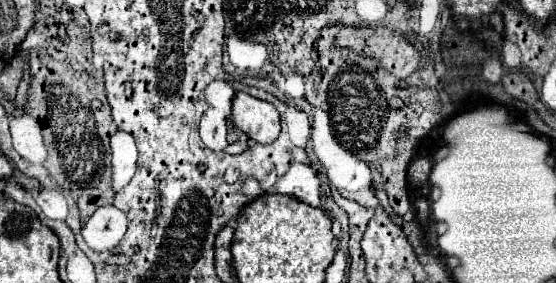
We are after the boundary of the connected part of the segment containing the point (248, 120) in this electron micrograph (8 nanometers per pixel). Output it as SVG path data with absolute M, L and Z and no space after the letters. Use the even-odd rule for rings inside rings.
M248 93L234 97L232 123L256 143L272 143L280 133L280 113L276 107Z

